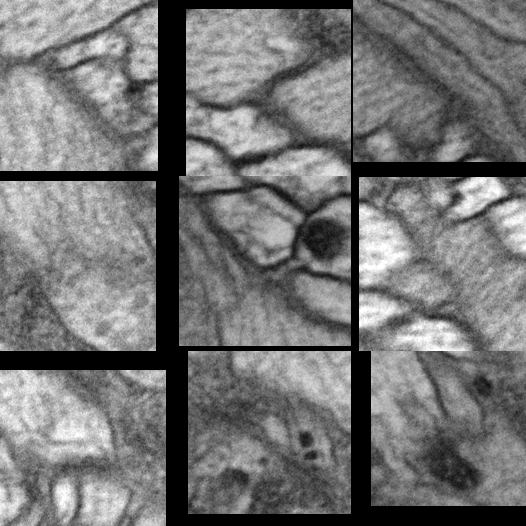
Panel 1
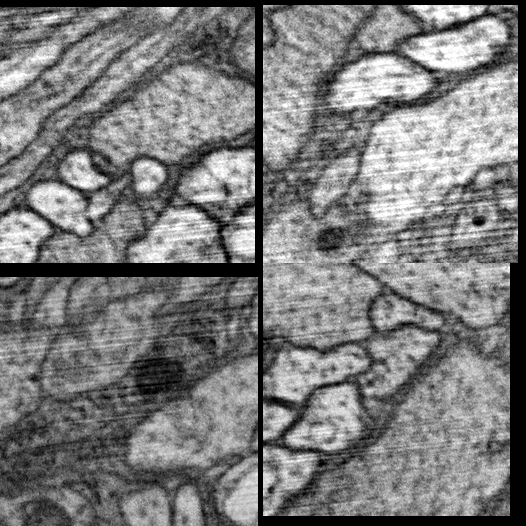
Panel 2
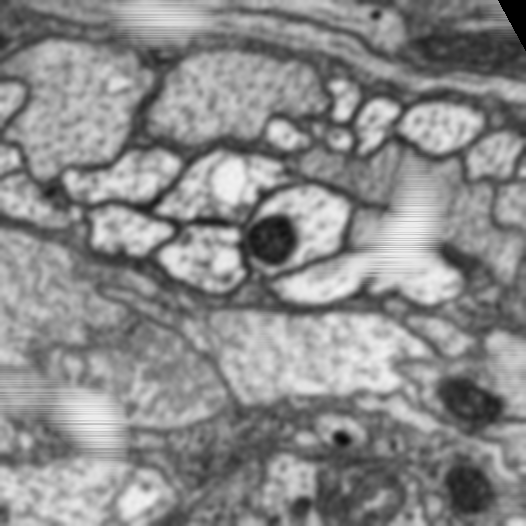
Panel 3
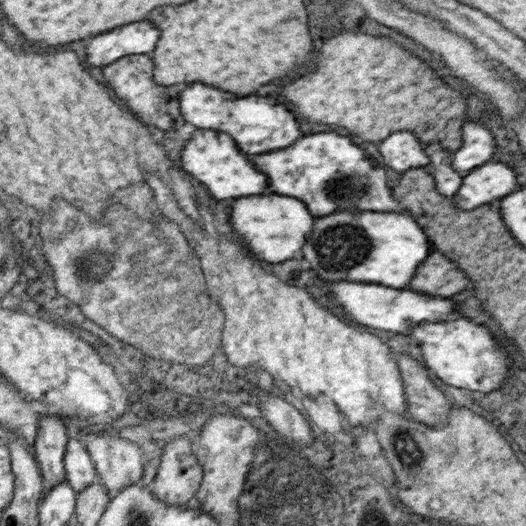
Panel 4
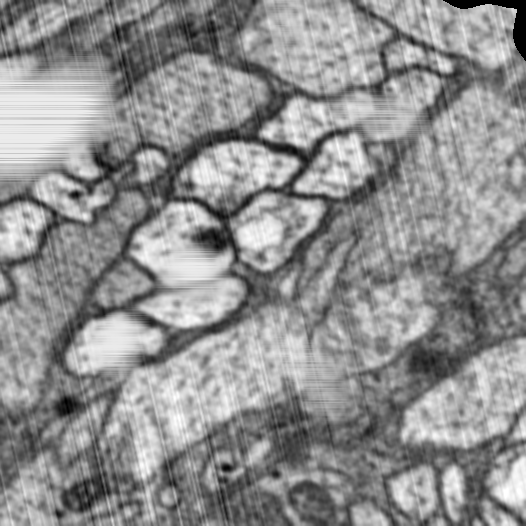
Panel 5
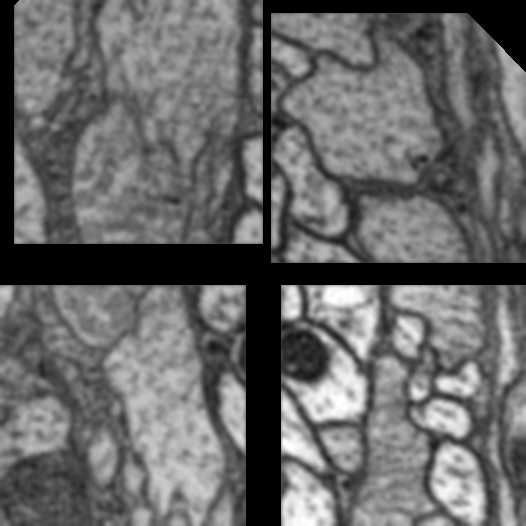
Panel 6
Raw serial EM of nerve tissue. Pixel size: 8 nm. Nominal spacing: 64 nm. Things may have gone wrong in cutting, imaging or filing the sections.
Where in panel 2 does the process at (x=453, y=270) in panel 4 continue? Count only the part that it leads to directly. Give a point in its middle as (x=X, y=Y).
(x=386, y=25)

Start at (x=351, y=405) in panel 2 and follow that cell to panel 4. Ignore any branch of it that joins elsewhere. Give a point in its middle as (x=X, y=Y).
(x=213, y=158)

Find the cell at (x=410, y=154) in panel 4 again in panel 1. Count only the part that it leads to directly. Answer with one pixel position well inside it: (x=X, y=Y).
(x=383, y=145)

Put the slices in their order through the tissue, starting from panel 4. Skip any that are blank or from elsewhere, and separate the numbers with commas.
4, 6, 3, 1, 5, 2

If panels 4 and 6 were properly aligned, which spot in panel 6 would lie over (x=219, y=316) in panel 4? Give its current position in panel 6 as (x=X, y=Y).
(x=134, y=323)

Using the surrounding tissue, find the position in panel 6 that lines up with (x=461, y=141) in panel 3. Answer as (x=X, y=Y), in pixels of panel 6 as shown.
(x=444, y=504)

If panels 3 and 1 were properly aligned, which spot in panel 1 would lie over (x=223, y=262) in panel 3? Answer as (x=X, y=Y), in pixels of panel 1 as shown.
(x=277, y=235)

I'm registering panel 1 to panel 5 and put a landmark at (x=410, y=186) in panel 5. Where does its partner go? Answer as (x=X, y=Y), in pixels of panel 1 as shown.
(x=95, y=191)

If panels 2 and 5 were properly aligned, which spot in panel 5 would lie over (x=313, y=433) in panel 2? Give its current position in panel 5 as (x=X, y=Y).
(x=329, y=180)

